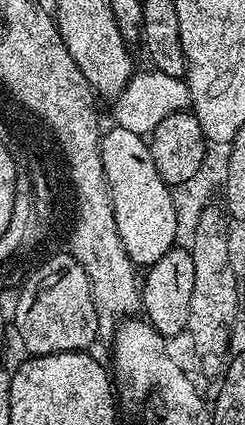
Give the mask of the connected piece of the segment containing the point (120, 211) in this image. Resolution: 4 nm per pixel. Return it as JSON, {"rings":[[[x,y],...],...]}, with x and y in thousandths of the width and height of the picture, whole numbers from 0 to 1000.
{"rings":[[[478,299],[429,301],[408,325],[408,362],[498,581],[514,581],[514,600],[531,600],[543,624],[624,624],[722,574],[706,447],[661,421],[645,393],[629,393],[629,365],[604,332],[543,308]]]}

